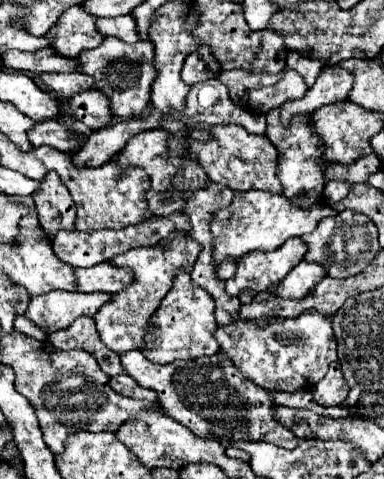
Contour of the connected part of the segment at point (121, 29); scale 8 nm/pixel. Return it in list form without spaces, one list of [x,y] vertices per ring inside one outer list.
[[[116,16],[116,18],[98,18],[98,30],[104,36],[116,36],[124,42],[138,42],[138,28],[132,16]]]

